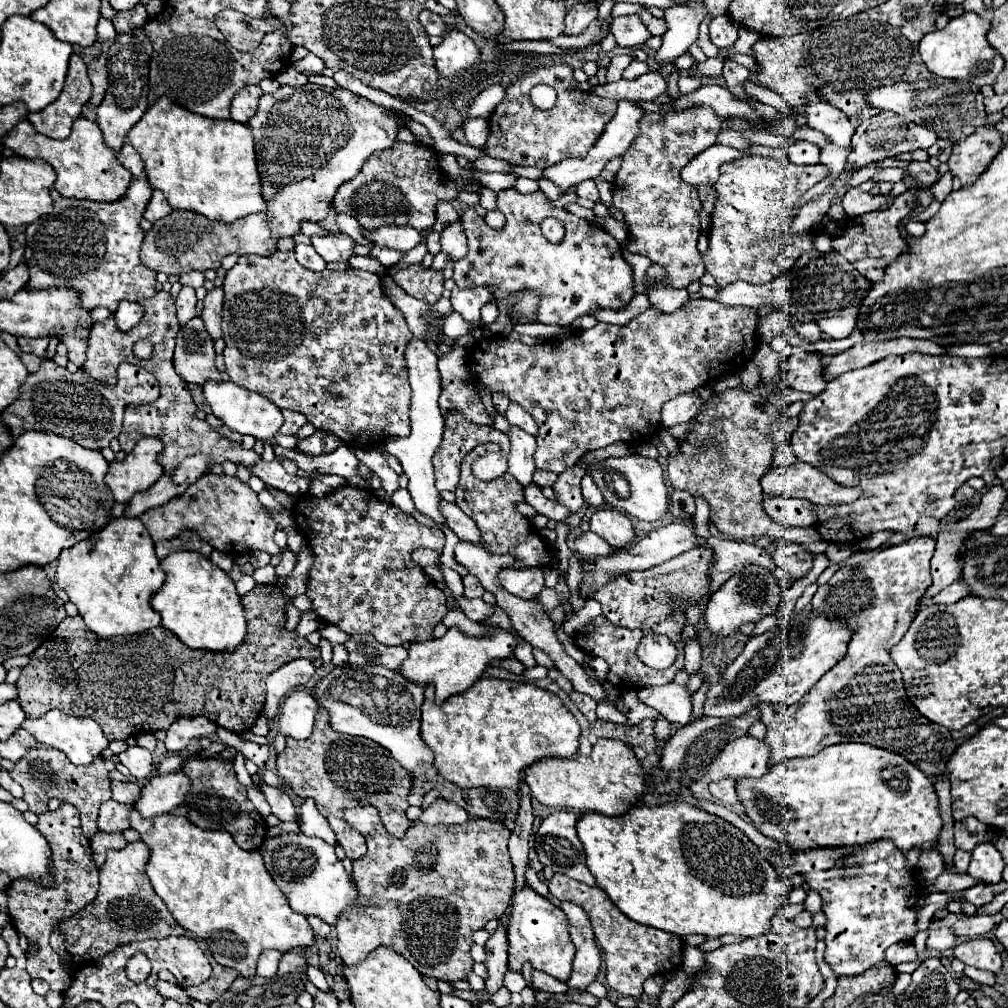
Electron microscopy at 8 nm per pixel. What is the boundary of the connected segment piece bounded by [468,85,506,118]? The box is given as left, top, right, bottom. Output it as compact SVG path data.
M491 85L484 89L484 92L476 98L476 102L470 106L468 116L484 116L490 118L494 108L504 100L506 90L500 85Z

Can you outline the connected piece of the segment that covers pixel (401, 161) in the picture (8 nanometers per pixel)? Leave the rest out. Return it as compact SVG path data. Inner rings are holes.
M396 142L384 152L372 154L354 180L344 182L336 192L336 210L354 216L364 228L380 226L412 226L430 230L436 220L436 204L440 200L456 200L460 190L440 180L438 156L422 144ZM434 164L434 166L432 166Z

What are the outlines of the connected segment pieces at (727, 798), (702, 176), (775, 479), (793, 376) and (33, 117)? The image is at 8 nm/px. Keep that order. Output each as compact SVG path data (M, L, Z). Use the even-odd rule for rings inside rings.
M732 778L722 780L722 782L716 782L716 784L710 784L710 792L722 804L730 804L732 806L732 804L740 802L738 796L736 796L736 782L732 782Z
M714 144L708 150L704 150L700 156L696 156L690 164L686 164L680 172L680 178L686 184L692 184L694 188L698 186L714 186L714 182L718 180L718 168L724 162L736 160L740 158L742 152L722 146L722 144Z
M796 462L786 468L772 468L762 476L760 484L770 496L804 498L822 506L850 504L860 496L860 488L844 488L806 462Z
M810 354L806 358L790 356L788 364L790 364L788 382L792 384L794 390L808 392L808 394L820 394L826 390L824 364L818 354Z
M70 56L66 84L60 96L40 112L30 112L28 122L48 138L68 138L72 122L80 116L82 106L92 96L92 84L86 74L86 64L80 56Z

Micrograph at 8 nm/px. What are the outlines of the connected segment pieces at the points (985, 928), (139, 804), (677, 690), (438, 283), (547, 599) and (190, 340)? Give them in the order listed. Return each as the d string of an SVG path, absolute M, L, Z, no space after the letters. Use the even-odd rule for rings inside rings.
M970 916L960 918L954 922L954 932L960 938L980 938L986 936L990 930L994 930L996 918L992 916Z
M182 770L166 776L154 776L142 786L140 798L134 802L132 808L138 810L144 818L154 818L180 806L186 792L188 778L182 774Z
M664 684L664 686L648 686L638 690L638 698L656 708L668 722L672 724L688 724L692 720L692 694L686 686Z
M412 264L408 268L398 268L398 270L392 268L388 274L406 294L414 298L434 304L442 296L444 278L440 270L424 268L422 264Z
M544 588L544 590L542 590L542 594L540 594L538 598L542 600L542 604L544 604L544 610L546 610L546 612L550 612L552 608L556 608L556 606L558 606L558 594L556 594L552 588Z
M194 318L184 328L180 328L176 336L174 368L186 384L204 386L210 380L214 382L222 380L220 372L214 366L212 344L214 342L208 336L204 322L200 318Z

